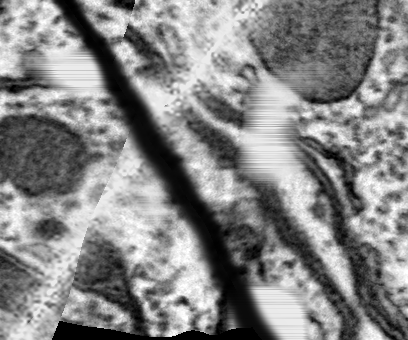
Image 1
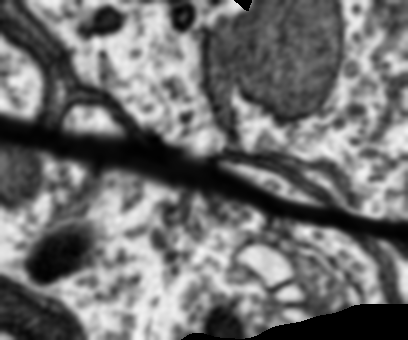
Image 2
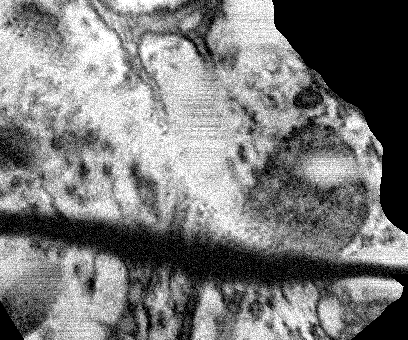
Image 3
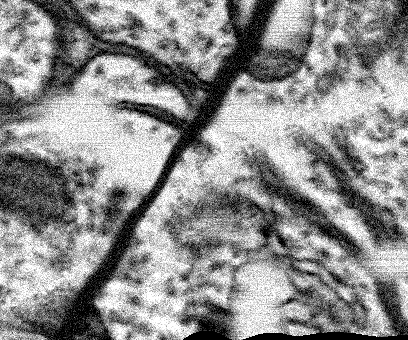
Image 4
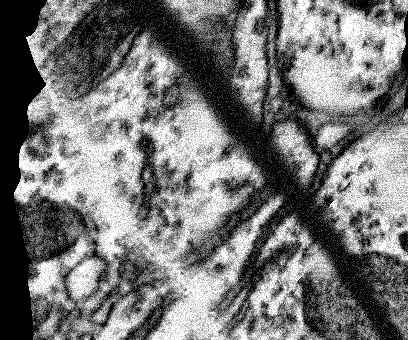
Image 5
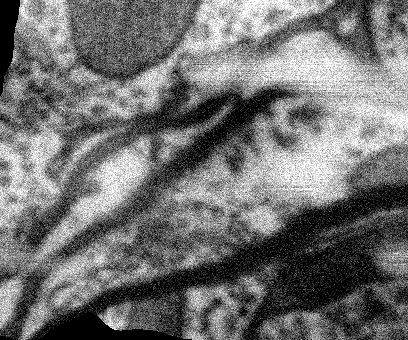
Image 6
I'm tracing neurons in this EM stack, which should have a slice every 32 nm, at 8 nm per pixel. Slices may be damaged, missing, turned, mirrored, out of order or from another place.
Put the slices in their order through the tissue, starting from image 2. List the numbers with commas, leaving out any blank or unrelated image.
2, 3, 4, 1, 6, 5

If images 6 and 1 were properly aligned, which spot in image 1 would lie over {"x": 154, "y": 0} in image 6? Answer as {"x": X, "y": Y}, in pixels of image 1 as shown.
{"x": 288, "y": 22}

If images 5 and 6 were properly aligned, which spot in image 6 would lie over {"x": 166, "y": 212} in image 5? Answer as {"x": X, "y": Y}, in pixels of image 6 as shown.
{"x": 208, "y": 218}

